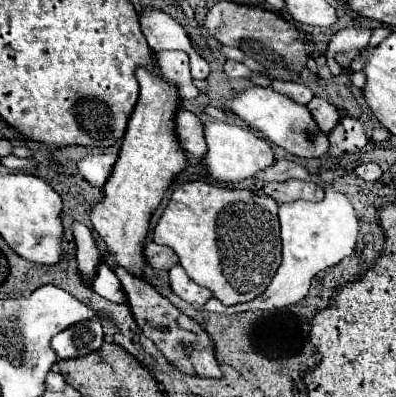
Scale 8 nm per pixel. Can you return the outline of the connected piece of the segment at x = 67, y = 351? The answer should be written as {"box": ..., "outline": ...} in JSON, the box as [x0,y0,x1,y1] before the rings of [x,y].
{"box":[51,319,103,359],"outline":[[[99,319],[75,323],[51,339],[51,349],[57,359],[75,359],[93,353],[103,343],[103,331]]]}

